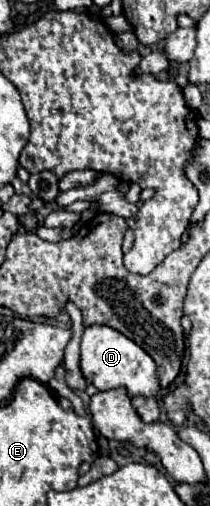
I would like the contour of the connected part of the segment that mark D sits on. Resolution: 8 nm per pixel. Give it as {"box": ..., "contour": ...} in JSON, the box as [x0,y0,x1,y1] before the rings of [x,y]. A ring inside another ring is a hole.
{"box":[81,325,159,397],"contour":[[[107,325],[85,327],[81,337],[81,373],[85,381],[95,385],[99,391],[125,387],[131,397],[153,397],[159,391],[159,379],[153,359],[137,343]]]}

